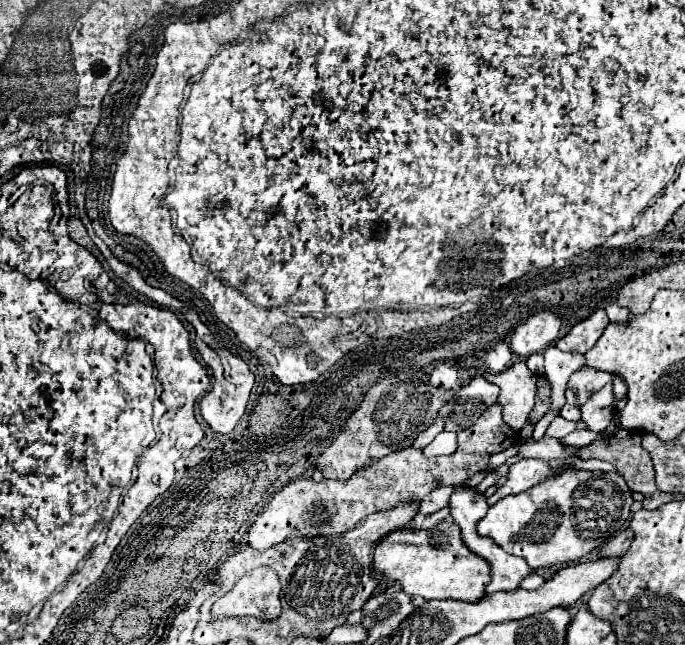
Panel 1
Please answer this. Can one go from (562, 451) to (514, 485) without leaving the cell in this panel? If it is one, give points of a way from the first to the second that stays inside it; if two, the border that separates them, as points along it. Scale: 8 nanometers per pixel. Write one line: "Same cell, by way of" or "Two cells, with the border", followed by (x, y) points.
Two cells, with the border (510, 467), (513, 464), (516, 464), (518, 461), (526, 460), (529, 458), (548, 461)

